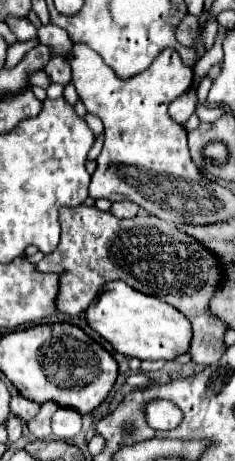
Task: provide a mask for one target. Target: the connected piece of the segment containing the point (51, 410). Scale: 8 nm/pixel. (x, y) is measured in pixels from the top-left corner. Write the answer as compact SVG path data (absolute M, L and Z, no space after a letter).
M45 402L45 404L41 404L41 410L33 418L33 422L27 422L27 426L29 426L31 434L35 434L35 438L41 438L41 440L51 438L51 434L53 434L51 432L51 418L53 418L57 408L59 406L53 402Z

